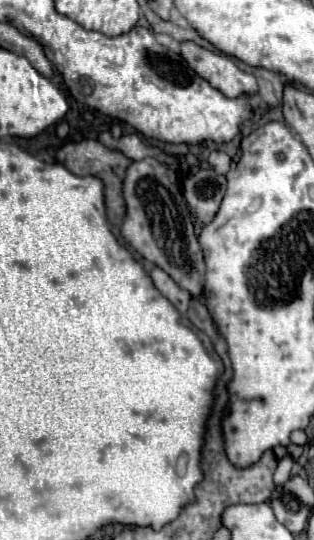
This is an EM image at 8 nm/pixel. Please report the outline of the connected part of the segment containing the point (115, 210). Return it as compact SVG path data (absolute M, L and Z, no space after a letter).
M85 139L79 145L75 145L71 151L63 151L59 153L59 163L63 163L71 173L75 175L93 175L99 177L105 185L105 209L107 209L107 221L109 225L121 225L123 215L125 215L125 205L123 205L123 197L121 197L121 185L123 185L123 175L125 169L129 167L131 159L127 159L123 153L119 151L109 151L107 147L103 147L99 141L95 139Z

